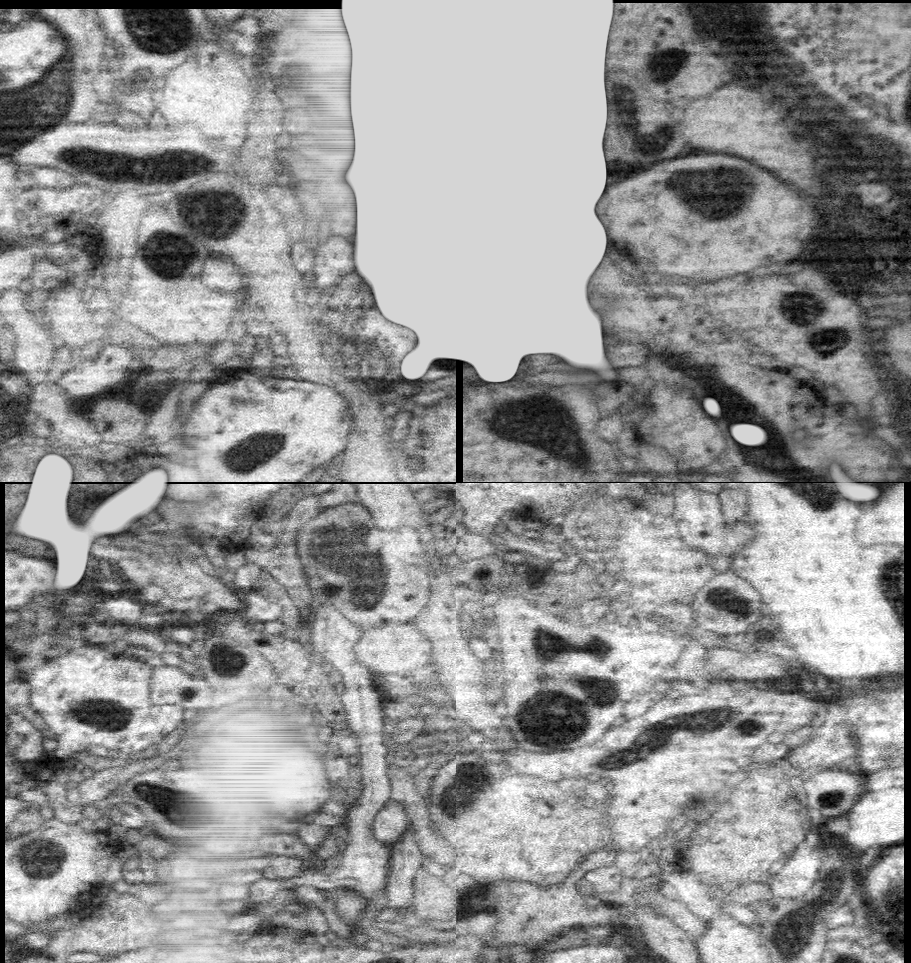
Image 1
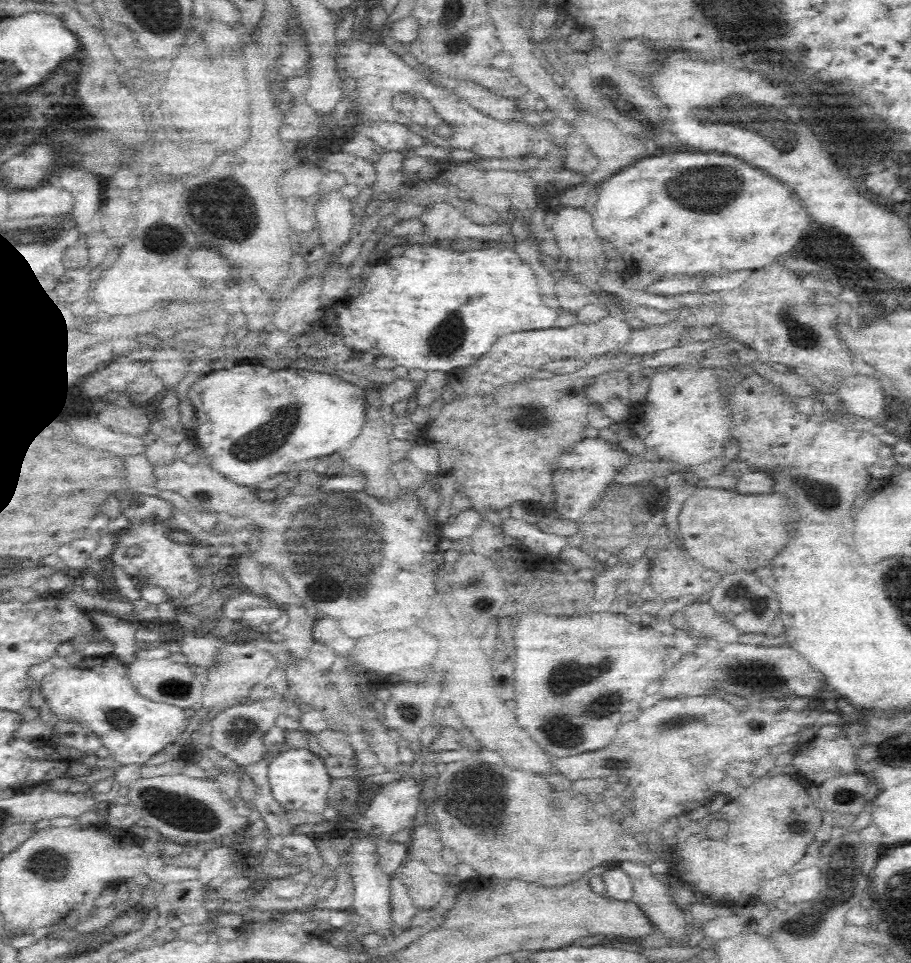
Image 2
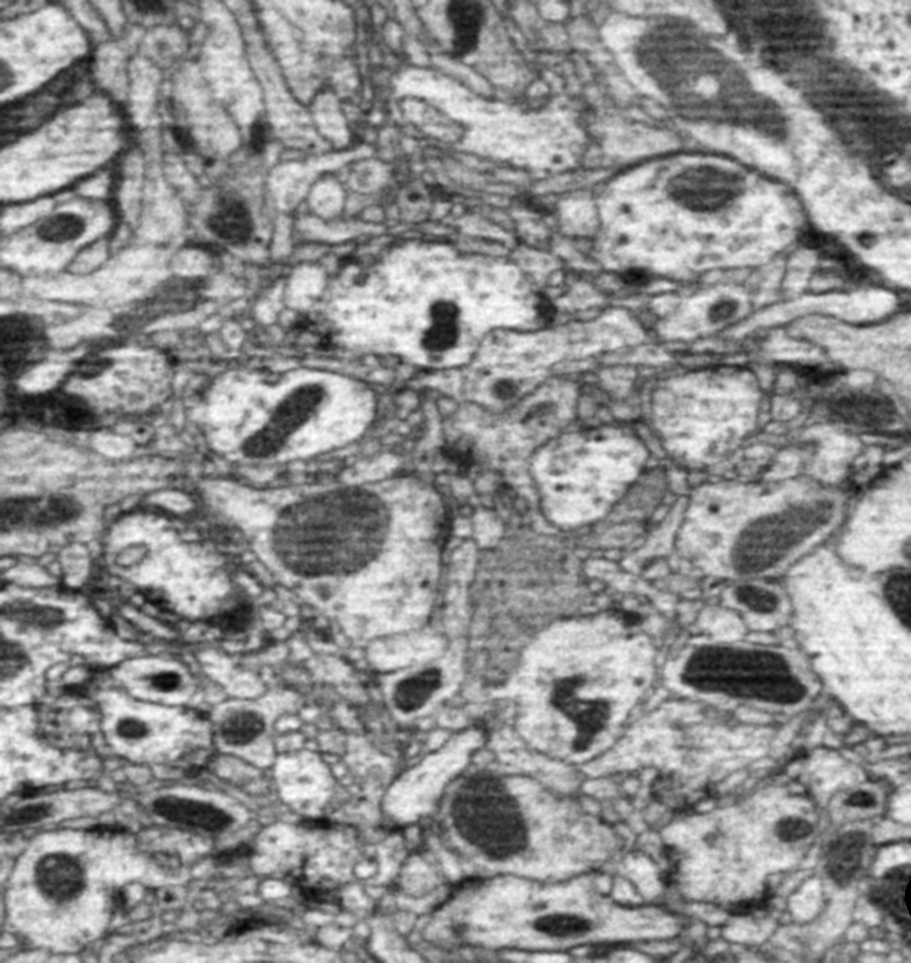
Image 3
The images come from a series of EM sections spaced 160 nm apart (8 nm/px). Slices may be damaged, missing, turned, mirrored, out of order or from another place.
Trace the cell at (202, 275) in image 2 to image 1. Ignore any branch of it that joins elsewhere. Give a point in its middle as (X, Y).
(223, 275)

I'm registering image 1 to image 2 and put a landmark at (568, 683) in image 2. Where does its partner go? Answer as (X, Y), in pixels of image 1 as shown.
(560, 684)

